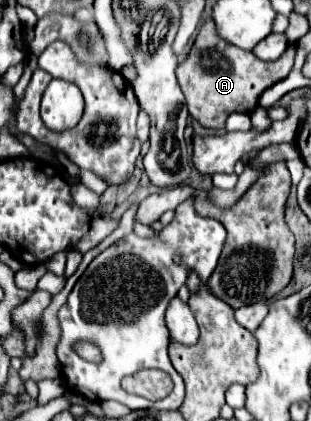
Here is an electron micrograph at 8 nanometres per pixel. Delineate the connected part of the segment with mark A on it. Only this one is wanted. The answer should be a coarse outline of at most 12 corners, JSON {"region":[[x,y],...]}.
{"region":[[206,20],[178,82],[190,116],[222,130],[294,66],[262,62]]}

